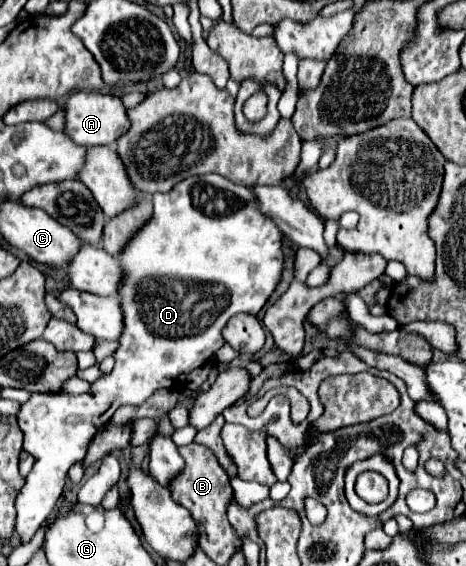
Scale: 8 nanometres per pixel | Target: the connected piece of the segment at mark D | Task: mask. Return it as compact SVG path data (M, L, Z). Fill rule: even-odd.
M221 175L187 177L169 193L153 197L151 221L129 241L119 261L125 267L125 281L119 291L125 327L115 351L115 367L107 377L99 377L89 393L81 395L41 395L35 393L21 405L17 421L25 433L23 449L35 457L27 483L17 495L17 533L21 543L29 543L41 523L53 513L63 493L67 471L87 453L89 441L101 431L121 405L141 405L159 389L185 387L187 375L205 365L223 345L221 335L227 321L237 313L257 315L267 303L283 273L283 233L267 215L259 211L255 193Z

